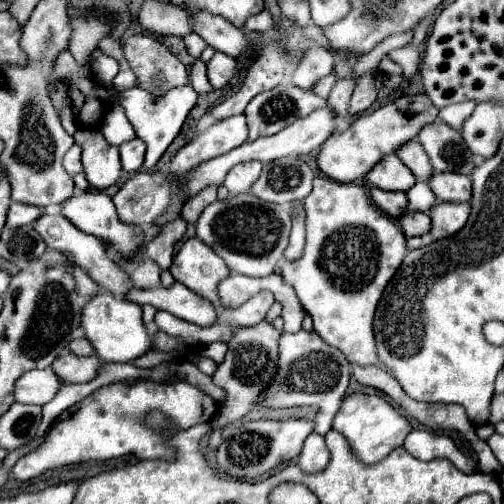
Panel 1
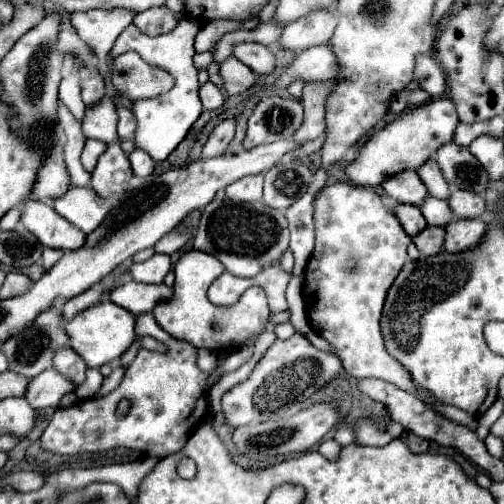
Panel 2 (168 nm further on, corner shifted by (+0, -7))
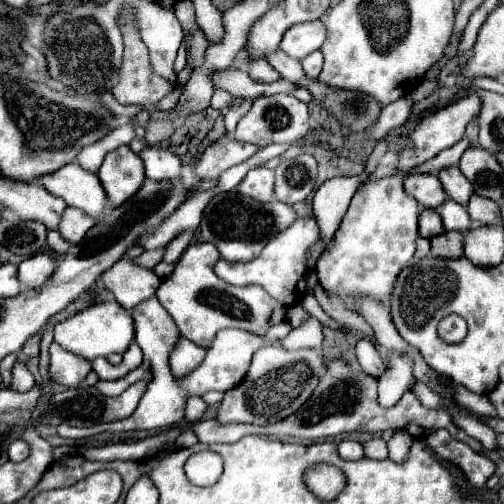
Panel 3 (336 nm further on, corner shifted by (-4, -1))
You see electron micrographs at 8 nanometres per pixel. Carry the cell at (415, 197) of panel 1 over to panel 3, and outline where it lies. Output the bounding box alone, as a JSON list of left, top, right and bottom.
[437,199,471,233]

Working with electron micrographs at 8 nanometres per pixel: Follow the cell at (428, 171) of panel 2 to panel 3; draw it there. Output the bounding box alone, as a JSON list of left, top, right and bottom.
[439,167,473,205]

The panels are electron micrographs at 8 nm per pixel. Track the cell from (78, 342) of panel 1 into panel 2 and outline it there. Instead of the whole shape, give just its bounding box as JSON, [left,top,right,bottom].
[53,347,87,385]

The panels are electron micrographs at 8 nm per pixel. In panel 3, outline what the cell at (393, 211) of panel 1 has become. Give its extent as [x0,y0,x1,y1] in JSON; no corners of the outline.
[419,209,443,237]

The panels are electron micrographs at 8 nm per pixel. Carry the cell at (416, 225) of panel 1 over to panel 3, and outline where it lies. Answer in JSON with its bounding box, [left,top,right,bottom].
[431,231,463,259]

